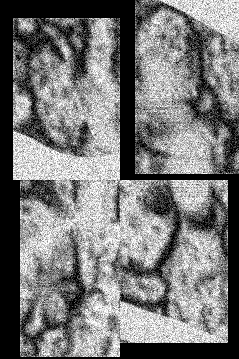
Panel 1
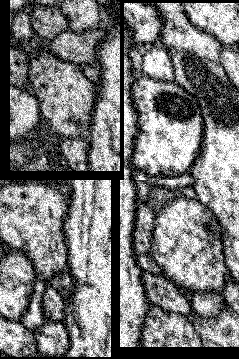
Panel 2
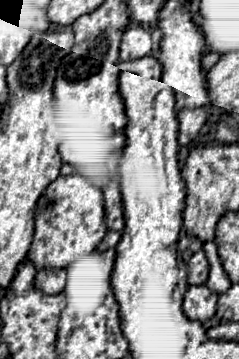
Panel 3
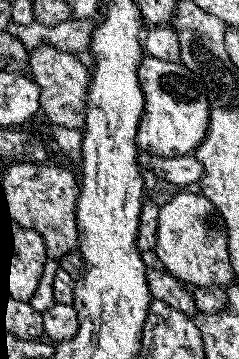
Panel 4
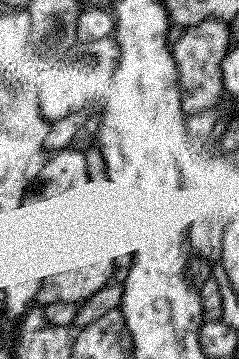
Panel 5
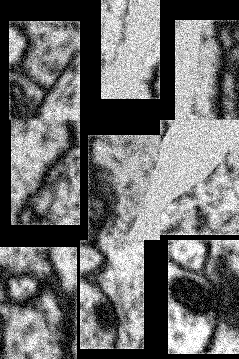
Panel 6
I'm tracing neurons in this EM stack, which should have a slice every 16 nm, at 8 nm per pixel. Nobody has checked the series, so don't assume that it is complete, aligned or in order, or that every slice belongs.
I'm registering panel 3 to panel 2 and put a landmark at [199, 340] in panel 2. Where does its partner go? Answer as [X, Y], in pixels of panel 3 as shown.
[61, 317]

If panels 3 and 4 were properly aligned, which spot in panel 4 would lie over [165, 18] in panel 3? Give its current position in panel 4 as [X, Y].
[133, 19]

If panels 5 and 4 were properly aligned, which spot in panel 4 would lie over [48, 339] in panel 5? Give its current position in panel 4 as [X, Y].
[225, 325]

